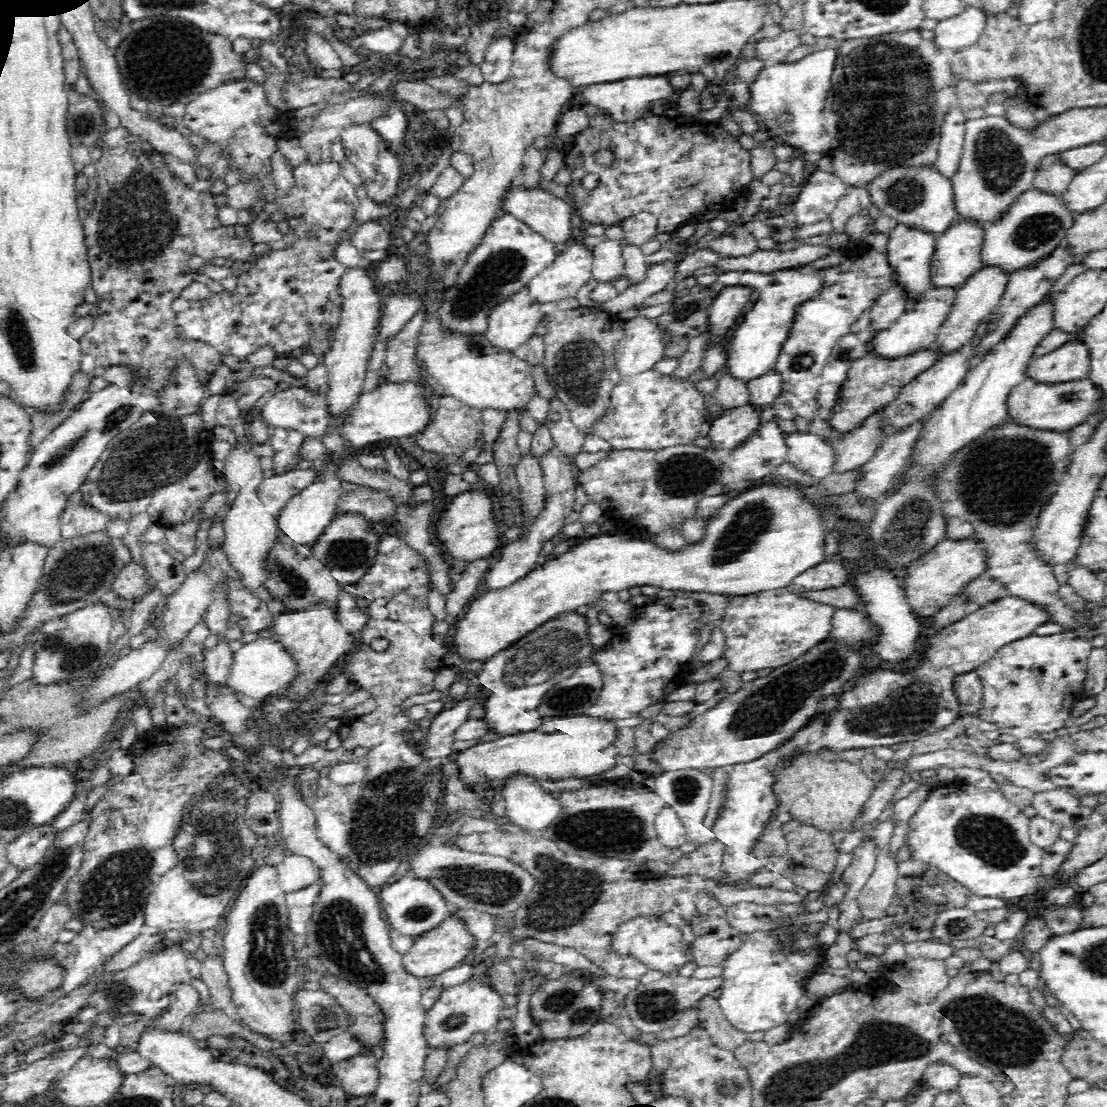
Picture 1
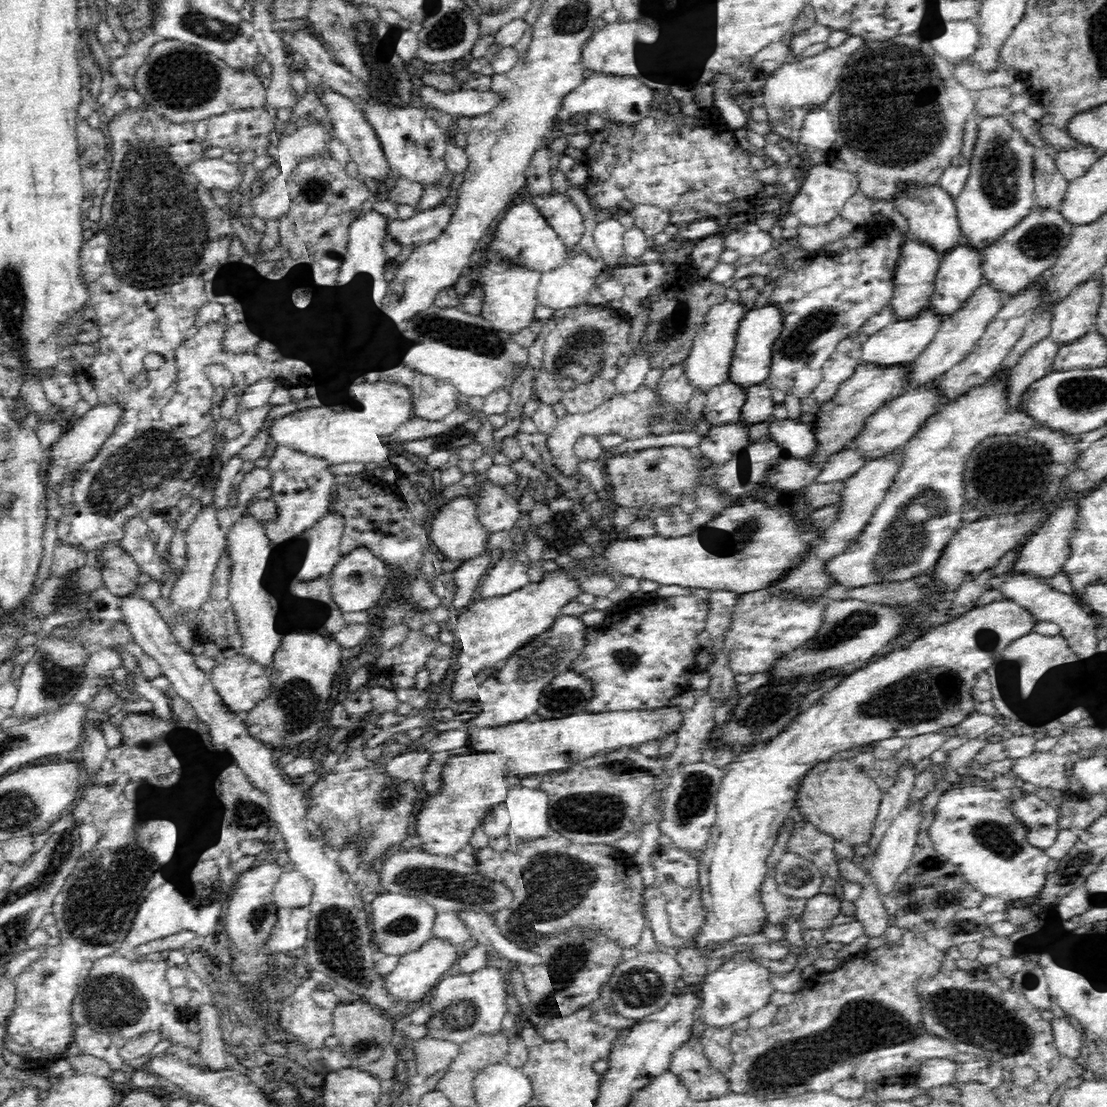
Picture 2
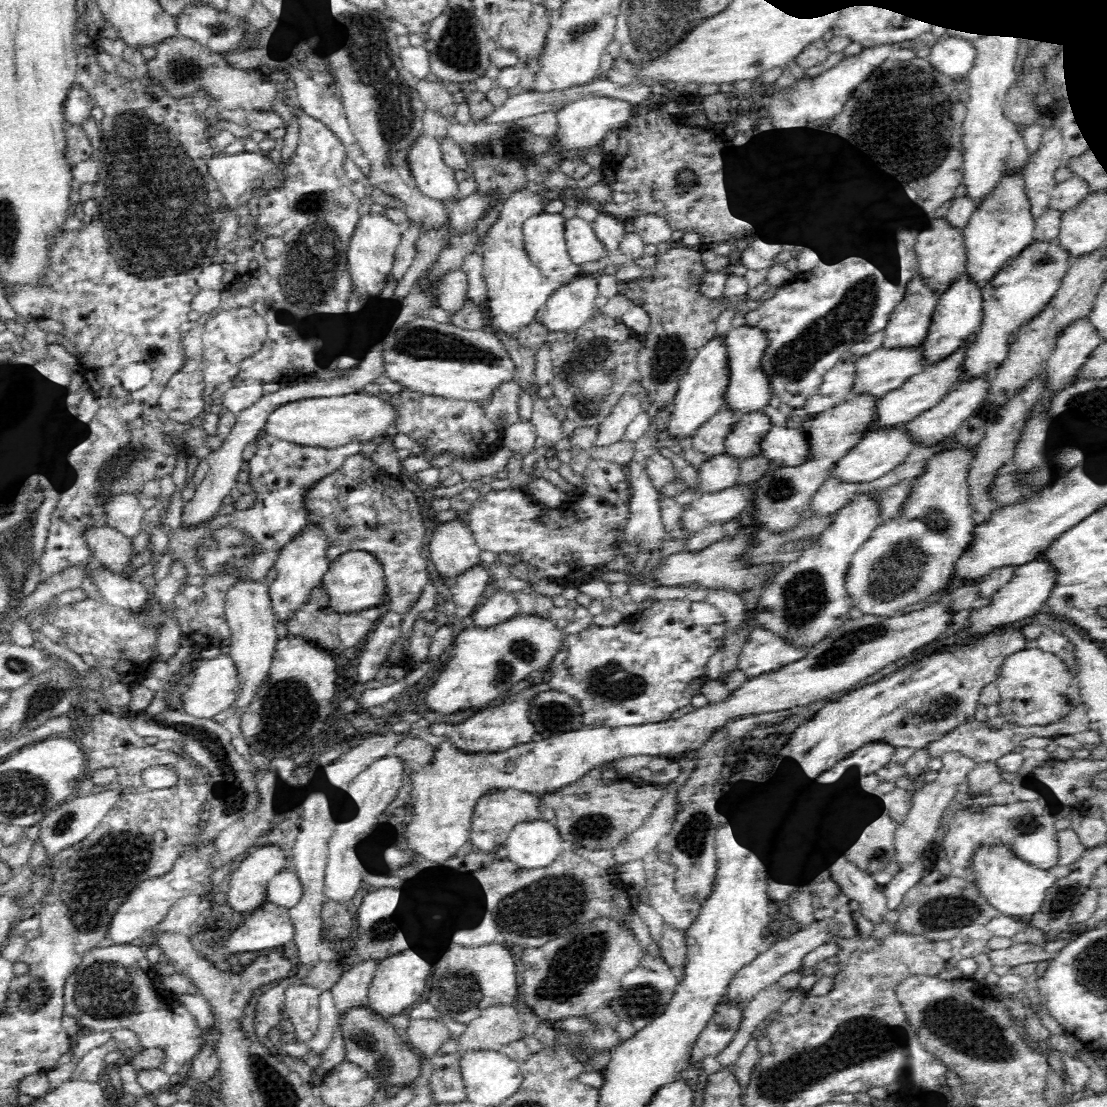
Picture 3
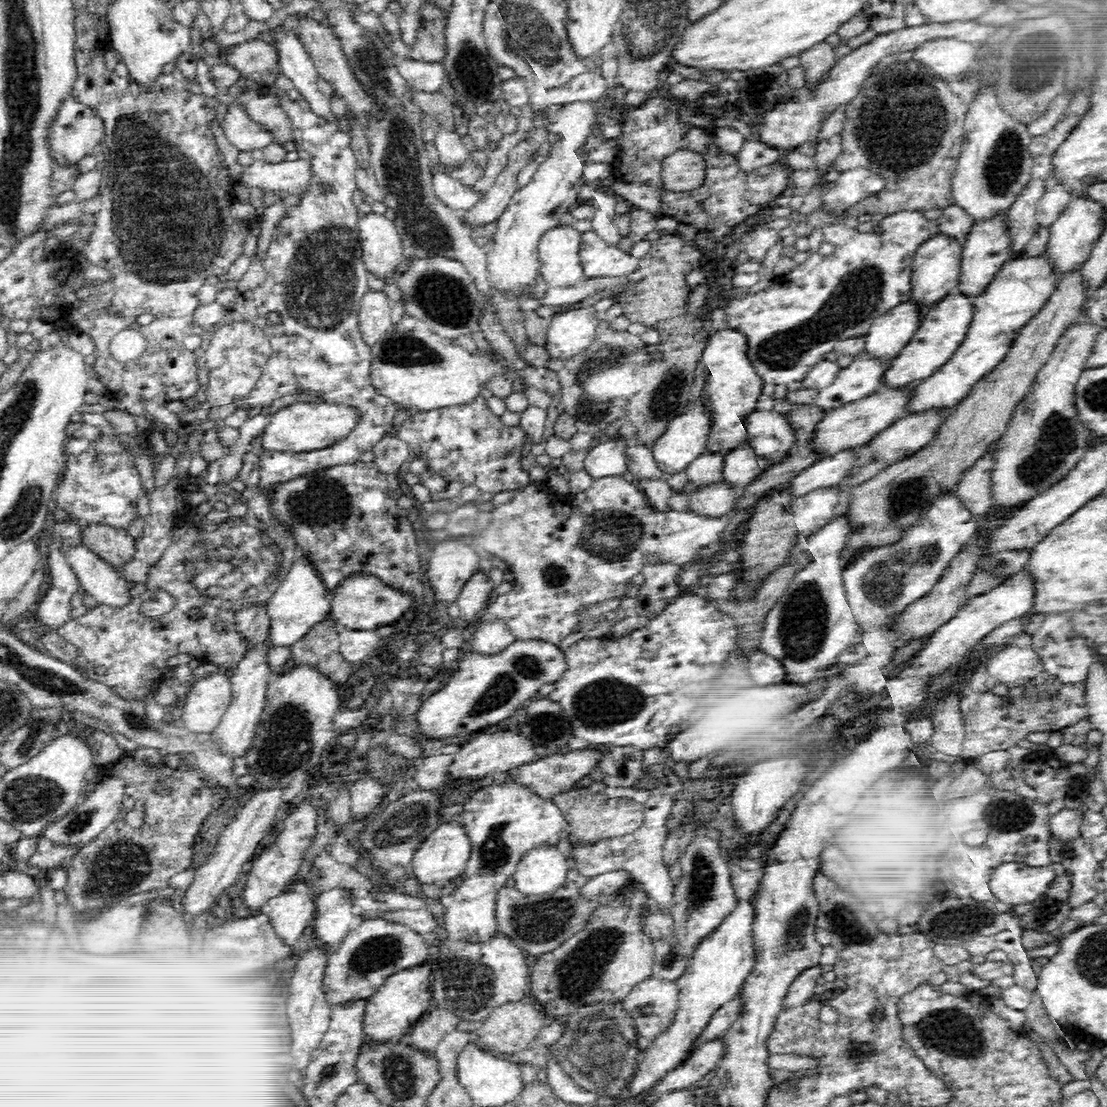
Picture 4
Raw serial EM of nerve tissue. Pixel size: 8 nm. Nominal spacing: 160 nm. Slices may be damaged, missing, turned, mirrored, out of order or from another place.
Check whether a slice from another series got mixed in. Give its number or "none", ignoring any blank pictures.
none

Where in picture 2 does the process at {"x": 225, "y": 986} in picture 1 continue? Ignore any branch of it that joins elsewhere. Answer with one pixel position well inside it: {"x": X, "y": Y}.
{"x": 212, "y": 1056}

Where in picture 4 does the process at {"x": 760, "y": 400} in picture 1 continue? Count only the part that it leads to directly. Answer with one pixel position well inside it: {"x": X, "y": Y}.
{"x": 741, "y": 468}

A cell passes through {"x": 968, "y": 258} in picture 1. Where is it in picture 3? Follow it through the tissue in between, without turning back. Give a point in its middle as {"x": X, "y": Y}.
{"x": 959, "y": 313}

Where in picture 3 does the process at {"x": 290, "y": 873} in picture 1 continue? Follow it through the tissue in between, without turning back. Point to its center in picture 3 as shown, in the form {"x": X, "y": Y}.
{"x": 285, "y": 891}

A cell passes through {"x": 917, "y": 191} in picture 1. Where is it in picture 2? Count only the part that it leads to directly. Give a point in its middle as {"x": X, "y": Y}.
{"x": 932, "y": 218}

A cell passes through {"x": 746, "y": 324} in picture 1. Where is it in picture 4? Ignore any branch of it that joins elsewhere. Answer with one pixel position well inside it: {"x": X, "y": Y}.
{"x": 730, "y": 389}

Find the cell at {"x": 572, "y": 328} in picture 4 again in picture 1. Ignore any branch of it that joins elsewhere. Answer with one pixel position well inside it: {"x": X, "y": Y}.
{"x": 573, "y": 269}

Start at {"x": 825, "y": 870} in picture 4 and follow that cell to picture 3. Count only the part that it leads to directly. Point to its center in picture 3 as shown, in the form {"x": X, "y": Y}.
{"x": 855, "y": 884}

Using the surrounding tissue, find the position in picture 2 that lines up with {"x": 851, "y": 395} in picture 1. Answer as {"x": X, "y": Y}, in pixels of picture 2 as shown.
{"x": 855, "y": 389}

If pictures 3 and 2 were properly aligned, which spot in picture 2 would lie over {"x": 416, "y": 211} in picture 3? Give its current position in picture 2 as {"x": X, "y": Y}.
{"x": 412, "y": 199}

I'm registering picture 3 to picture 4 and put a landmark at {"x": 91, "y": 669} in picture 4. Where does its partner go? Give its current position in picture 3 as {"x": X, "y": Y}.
{"x": 86, "y": 660}

